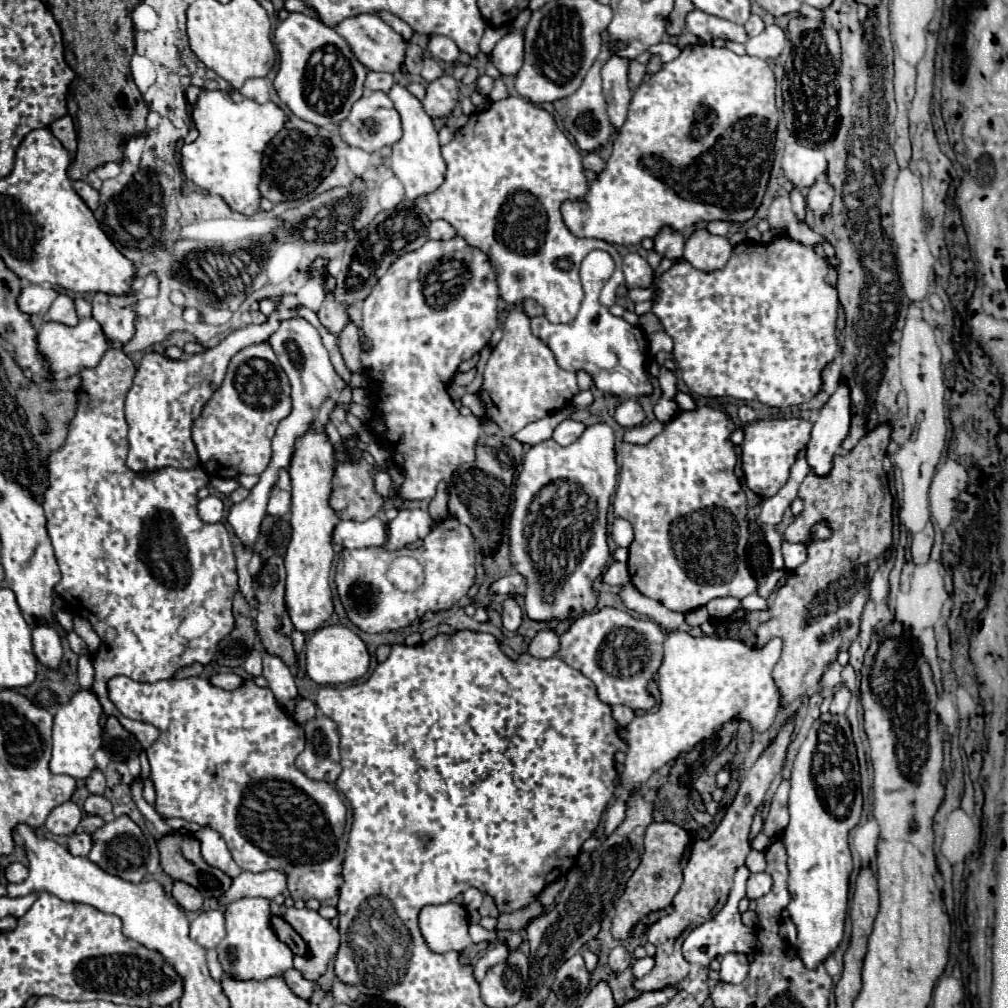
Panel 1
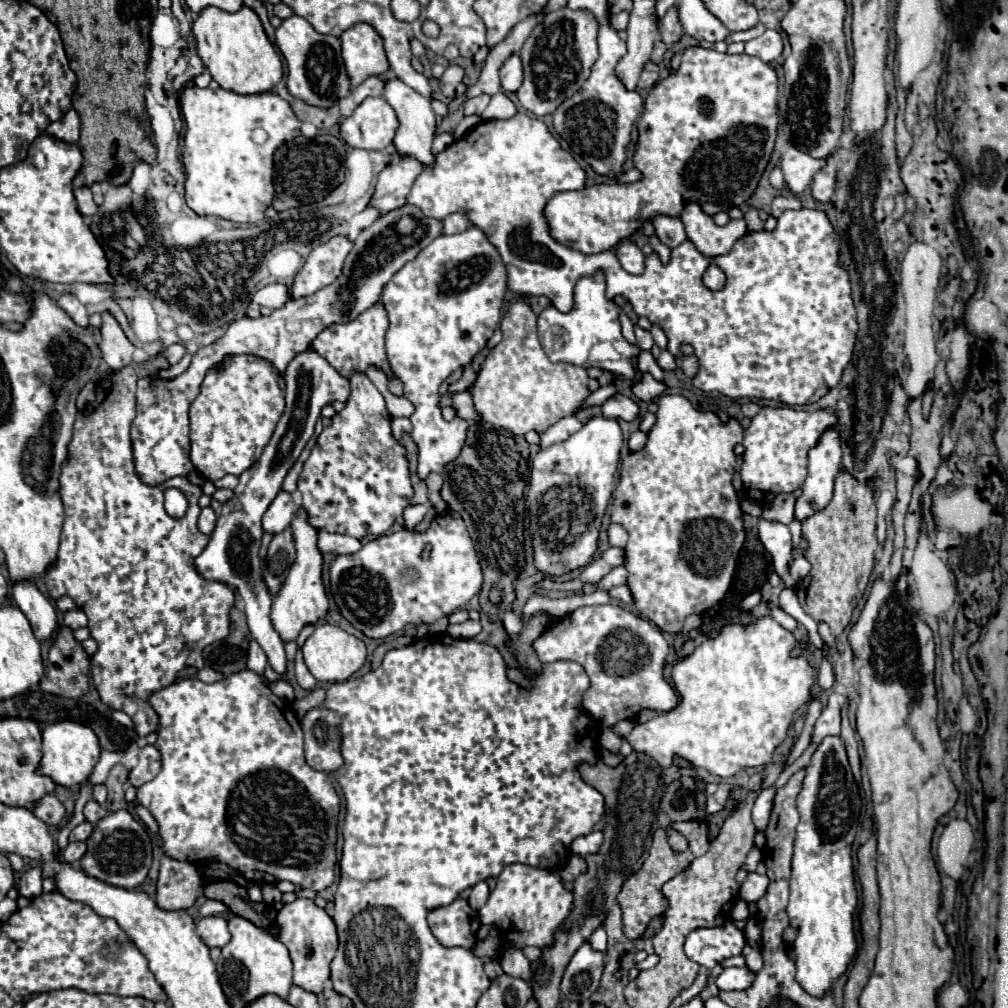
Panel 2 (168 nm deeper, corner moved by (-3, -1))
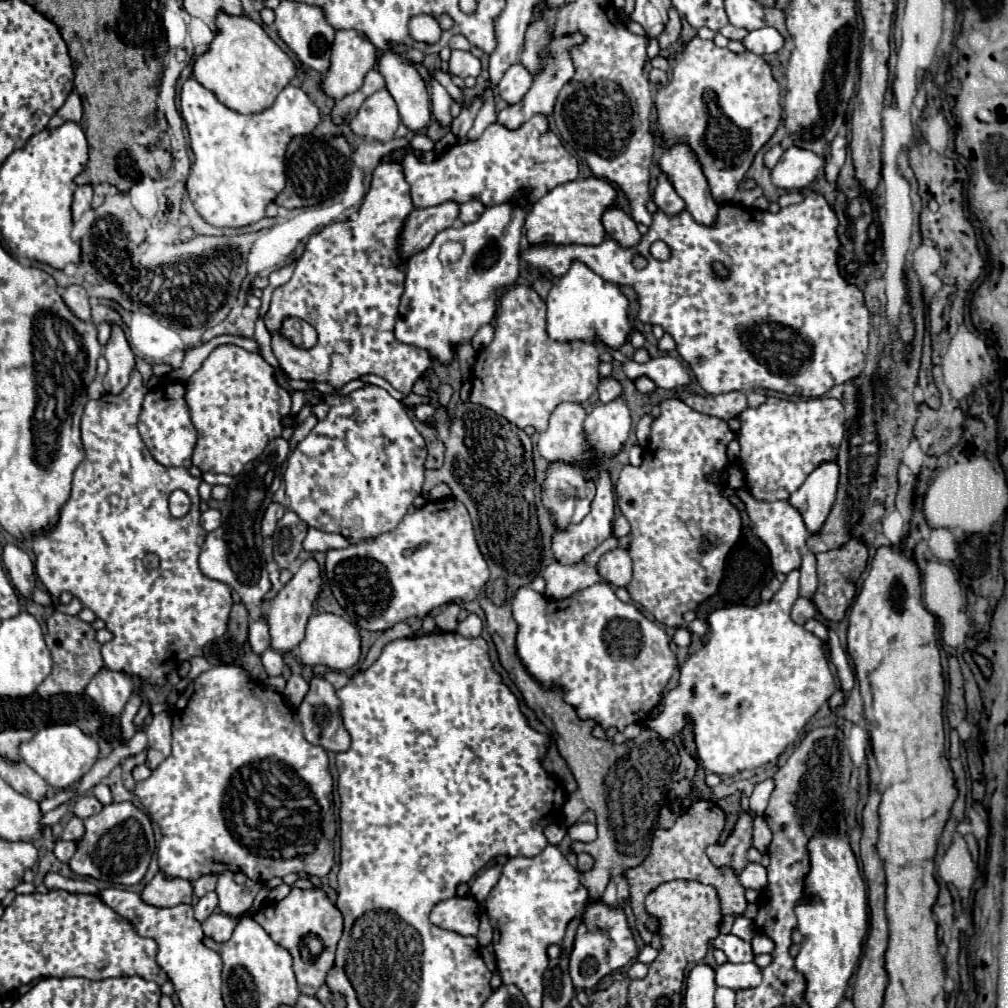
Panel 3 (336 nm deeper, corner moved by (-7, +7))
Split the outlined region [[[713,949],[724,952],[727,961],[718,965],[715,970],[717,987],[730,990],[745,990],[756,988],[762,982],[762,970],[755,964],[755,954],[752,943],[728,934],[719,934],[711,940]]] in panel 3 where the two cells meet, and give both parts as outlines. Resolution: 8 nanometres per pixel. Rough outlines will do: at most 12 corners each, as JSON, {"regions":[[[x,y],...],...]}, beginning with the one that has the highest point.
{"regions":[[[728,934],[711,940],[727,962],[755,960],[752,943]],[[726,961],[715,970],[717,987],[756,988],[762,970],[754,961]]]}

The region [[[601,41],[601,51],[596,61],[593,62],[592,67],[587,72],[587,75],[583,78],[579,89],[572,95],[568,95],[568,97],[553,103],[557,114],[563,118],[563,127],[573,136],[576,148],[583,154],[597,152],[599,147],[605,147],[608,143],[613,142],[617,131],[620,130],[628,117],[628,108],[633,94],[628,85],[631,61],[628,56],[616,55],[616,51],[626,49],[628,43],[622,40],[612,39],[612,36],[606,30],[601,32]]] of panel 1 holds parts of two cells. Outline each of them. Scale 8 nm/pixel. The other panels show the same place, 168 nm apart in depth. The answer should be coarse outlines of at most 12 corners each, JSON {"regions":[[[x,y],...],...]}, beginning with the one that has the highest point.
{"regions":[[[601,32],[579,89],[553,103],[583,154],[612,143],[601,68],[628,43]],[[612,54],[601,68],[609,119],[617,131],[633,94],[628,56]]]}

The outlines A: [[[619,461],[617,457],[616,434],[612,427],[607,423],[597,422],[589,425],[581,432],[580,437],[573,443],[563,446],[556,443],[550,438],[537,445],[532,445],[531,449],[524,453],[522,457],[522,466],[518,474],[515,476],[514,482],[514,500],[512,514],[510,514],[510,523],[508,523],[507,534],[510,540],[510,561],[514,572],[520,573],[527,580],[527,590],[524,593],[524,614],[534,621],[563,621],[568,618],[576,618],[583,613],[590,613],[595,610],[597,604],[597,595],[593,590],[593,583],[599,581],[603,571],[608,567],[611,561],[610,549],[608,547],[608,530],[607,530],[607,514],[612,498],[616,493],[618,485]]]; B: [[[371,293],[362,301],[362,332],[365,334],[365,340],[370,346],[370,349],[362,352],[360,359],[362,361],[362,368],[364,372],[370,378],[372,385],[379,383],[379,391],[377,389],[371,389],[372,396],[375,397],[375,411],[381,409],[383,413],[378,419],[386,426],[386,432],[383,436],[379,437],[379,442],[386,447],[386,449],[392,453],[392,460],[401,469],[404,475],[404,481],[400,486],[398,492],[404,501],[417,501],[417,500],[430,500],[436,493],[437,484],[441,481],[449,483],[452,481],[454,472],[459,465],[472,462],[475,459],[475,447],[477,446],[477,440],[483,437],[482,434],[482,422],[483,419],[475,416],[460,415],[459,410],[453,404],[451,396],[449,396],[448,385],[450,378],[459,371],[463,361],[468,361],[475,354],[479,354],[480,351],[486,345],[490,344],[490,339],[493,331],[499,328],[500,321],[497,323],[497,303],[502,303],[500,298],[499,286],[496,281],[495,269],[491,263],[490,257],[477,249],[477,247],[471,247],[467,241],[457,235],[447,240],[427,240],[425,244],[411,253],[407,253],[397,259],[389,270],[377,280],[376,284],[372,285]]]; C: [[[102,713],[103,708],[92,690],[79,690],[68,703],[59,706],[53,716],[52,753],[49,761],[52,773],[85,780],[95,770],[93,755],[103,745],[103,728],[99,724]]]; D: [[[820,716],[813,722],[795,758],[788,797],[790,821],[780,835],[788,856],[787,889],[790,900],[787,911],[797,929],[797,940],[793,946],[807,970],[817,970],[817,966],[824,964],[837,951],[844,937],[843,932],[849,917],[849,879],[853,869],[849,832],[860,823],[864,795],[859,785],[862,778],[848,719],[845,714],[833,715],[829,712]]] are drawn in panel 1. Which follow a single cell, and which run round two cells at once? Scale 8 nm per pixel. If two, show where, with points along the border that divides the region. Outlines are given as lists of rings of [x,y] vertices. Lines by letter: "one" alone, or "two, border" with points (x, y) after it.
A: one
B: one
C: one
D: one

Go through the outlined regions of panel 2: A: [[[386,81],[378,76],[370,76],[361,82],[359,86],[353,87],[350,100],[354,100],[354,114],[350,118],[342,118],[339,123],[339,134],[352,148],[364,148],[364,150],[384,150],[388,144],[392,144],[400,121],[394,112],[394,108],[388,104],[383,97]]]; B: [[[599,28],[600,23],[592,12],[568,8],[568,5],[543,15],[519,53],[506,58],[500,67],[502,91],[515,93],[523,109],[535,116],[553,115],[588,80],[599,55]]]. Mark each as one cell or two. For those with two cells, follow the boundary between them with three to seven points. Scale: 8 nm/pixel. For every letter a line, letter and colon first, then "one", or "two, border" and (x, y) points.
A: two, border (382, 97), (368, 96), (354, 106)
B: two, border (519, 53), (522, 64), (522, 81), (515, 92)

